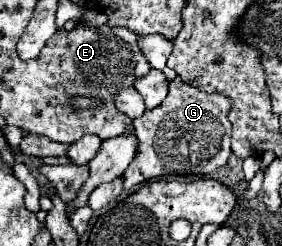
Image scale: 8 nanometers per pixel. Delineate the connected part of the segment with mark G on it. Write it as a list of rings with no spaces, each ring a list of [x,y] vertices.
[[[180,76],[170,82],[170,92],[166,100],[154,110],[146,110],[140,118],[134,120],[134,132],[138,136],[138,152],[128,170],[124,172],[124,190],[142,184],[144,180],[152,180],[158,176],[196,176],[206,178],[212,172],[218,172],[226,166],[232,150],[232,124],[228,122],[228,112],[232,108],[232,100],[224,94],[200,92],[198,88],[186,84]]]

